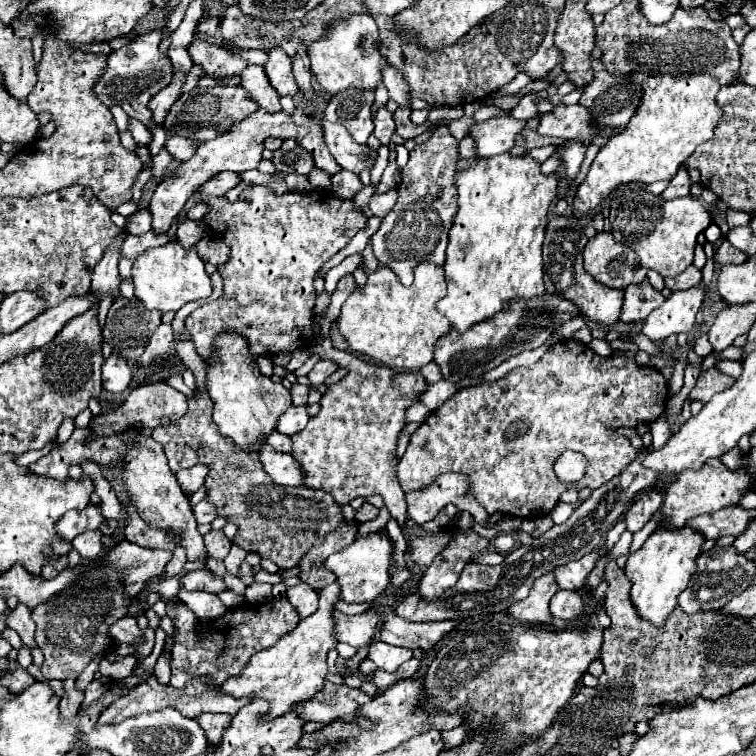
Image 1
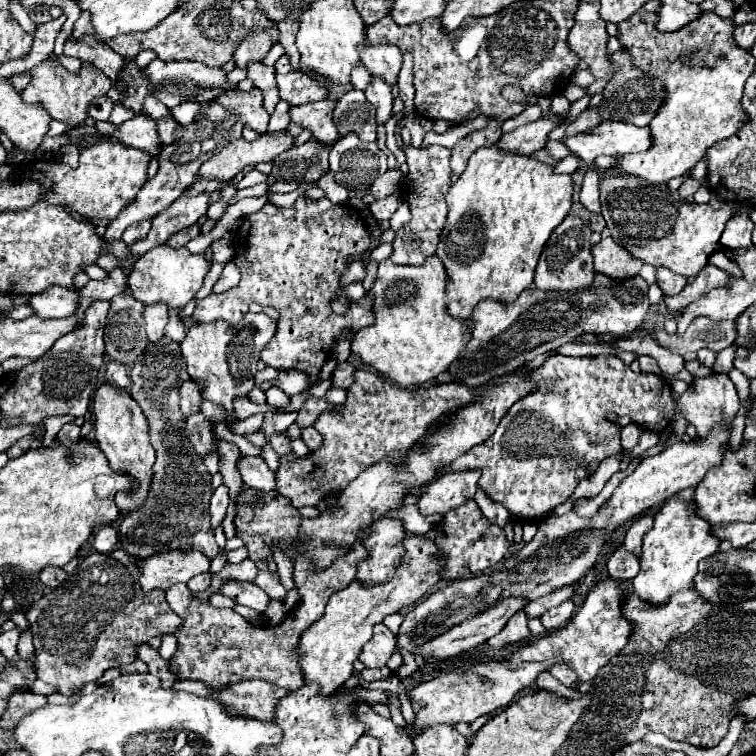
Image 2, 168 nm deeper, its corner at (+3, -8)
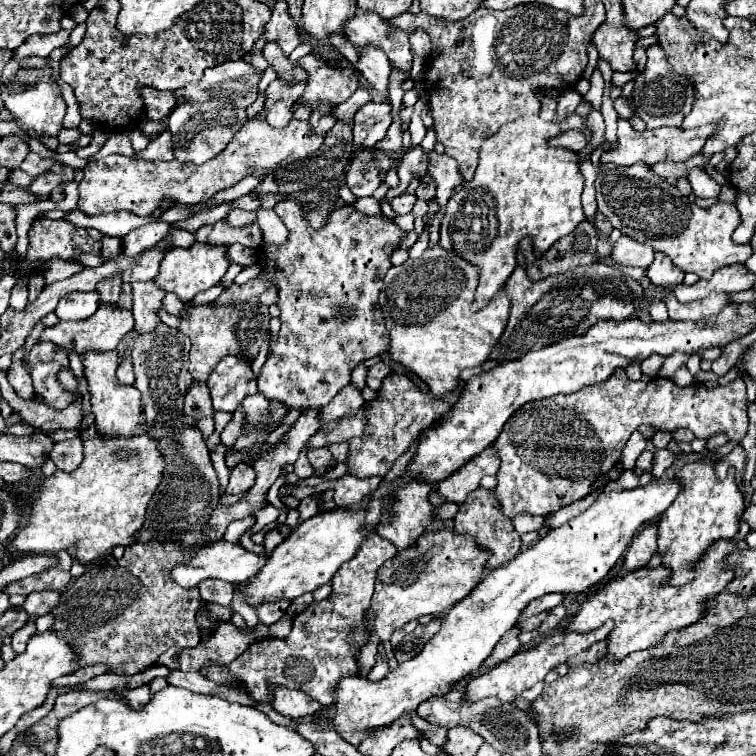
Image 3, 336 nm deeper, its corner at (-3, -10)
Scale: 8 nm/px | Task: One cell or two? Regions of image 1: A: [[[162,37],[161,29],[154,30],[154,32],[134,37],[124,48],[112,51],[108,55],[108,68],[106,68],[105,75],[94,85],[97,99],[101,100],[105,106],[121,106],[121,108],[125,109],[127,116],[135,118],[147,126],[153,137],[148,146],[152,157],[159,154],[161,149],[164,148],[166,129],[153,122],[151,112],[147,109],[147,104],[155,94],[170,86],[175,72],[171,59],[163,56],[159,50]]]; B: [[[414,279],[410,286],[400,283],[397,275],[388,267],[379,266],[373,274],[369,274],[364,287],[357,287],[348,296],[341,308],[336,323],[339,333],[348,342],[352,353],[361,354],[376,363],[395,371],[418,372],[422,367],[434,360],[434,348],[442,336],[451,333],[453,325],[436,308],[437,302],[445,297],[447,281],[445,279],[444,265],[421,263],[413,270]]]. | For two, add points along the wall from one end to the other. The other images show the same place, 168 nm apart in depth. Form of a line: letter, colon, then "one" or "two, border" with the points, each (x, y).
A: one
B: one

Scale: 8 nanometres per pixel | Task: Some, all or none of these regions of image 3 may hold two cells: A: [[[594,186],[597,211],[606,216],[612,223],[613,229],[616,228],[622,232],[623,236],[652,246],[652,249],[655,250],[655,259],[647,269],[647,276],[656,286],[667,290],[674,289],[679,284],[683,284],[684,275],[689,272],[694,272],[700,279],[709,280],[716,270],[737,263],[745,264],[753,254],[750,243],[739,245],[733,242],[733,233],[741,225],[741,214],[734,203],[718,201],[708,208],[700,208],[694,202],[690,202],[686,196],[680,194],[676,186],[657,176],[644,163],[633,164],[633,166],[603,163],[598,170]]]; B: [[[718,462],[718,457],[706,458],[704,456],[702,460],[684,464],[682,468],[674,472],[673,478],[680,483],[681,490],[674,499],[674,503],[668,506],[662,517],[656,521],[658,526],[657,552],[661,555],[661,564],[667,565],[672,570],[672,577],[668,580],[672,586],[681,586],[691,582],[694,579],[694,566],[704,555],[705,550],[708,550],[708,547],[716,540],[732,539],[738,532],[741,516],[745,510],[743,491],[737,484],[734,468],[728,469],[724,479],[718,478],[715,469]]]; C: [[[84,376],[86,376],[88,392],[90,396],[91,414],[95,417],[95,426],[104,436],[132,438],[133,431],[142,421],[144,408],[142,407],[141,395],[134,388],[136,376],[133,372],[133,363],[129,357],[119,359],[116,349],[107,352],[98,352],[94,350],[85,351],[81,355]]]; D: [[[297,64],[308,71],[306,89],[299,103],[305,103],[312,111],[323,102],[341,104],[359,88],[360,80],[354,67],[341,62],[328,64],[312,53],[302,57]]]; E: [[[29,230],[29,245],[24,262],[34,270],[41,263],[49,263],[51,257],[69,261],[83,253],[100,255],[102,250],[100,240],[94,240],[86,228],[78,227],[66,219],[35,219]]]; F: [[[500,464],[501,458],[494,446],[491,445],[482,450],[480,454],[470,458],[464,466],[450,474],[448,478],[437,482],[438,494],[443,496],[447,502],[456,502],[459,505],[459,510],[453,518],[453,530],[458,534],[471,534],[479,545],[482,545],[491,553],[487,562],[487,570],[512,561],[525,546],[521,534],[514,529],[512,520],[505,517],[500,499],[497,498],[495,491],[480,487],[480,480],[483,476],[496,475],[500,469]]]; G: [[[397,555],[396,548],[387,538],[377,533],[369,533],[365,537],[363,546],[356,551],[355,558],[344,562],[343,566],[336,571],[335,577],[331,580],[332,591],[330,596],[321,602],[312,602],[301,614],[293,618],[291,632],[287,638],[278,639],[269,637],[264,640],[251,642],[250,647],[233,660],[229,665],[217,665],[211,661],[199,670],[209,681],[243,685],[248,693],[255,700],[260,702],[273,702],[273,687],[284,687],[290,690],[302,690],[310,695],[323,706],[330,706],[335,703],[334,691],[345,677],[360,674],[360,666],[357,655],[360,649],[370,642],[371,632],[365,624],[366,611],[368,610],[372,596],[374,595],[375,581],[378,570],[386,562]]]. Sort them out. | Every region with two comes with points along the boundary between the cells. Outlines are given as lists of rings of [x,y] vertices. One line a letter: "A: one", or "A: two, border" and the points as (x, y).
A: two, border (655, 251), (661, 251), (685, 272)
B: one
C: two, border (120, 360), (116, 369), (116, 377), (123, 383), (133, 385)
D: one
E: one
F: two, border (479, 487), (476, 487), (459, 505)
G: one

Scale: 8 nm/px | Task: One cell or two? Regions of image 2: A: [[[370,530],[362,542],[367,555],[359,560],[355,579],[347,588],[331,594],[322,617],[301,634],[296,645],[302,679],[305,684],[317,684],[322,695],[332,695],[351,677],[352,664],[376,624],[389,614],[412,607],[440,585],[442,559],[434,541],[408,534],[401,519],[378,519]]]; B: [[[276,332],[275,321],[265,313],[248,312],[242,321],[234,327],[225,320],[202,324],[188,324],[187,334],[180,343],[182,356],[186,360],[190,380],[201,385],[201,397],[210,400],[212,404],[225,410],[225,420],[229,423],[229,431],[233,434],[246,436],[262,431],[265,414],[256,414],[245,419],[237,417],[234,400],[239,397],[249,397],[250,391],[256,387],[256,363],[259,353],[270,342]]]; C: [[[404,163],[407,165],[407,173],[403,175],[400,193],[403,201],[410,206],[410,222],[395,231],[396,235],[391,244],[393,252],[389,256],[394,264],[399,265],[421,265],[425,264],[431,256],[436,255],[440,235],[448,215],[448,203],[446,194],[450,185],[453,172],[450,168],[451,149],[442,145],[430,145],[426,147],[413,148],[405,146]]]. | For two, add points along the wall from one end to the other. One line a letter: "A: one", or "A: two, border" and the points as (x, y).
A: two, border (407, 533), (400, 541), (400, 560), (388, 579), (367, 586), (355, 578)
B: one
C: one

